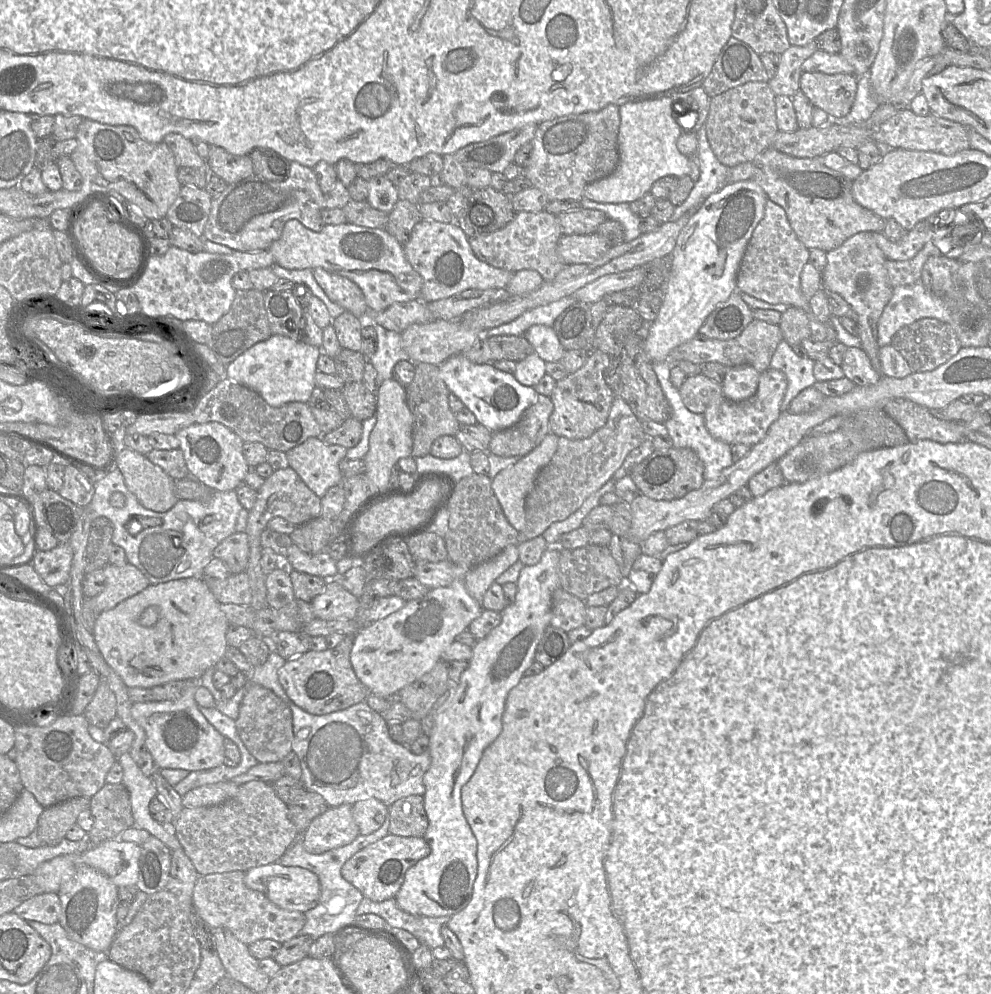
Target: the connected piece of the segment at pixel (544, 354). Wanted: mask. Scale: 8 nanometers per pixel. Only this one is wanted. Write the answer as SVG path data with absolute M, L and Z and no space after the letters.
M533 325L523 337L534 347L539 357L547 362L560 362L566 350L561 345L553 327Z

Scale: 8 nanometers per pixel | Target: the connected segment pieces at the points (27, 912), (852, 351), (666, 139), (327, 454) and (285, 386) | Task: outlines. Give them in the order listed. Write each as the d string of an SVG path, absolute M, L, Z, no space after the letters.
M41 893L24 901L13 912L27 922L52 925L59 923L61 902L58 893Z
M848 347L844 354L841 368L844 376L856 386L873 385L879 381L882 374L871 364L871 361L862 348Z
M667 96L619 106L618 165L609 176L588 184L583 192L584 198L598 203L629 204L650 193L652 185L660 178L689 175L690 157L683 155L676 145L682 127L673 104L673 97Z
M310 437L286 452L289 467L320 498L333 486L341 485L341 462L347 461L347 448Z
M272 335L250 347L226 366L227 378L255 392L272 407L289 402L307 403L316 387L315 374L322 346L316 347L284 335Z

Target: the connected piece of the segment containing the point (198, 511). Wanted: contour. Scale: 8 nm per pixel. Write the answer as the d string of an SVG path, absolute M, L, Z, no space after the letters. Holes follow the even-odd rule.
M115 464L104 475L99 474L94 483L94 496L89 509L95 512L95 518L106 517L113 524L112 542L125 550L127 560L137 567L149 580L150 584L165 583L190 577L202 577L204 567L214 557L213 551L225 538L236 532L236 521L243 506L238 500L235 490L213 491L207 501L178 500L167 512L156 512L145 508L129 491L121 471ZM121 492L126 497L123 508L115 508L110 504L110 496Z

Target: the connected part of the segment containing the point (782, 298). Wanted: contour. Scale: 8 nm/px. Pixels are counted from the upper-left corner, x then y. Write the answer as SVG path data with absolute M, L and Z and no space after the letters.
M767 199L764 216L756 226L746 247L737 273L736 288L770 304L788 304L804 310L809 319L811 336L818 341L827 340L827 323L821 323L813 315L800 287L800 275L809 260L809 249L798 239L790 226L785 210Z

